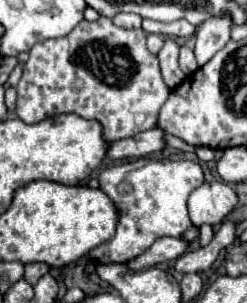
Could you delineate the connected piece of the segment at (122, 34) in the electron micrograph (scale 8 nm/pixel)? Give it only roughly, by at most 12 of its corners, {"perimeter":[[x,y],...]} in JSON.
{"perimeter":[[82,19],[34,45],[16,115],[152,129],[170,89],[142,29]]}

